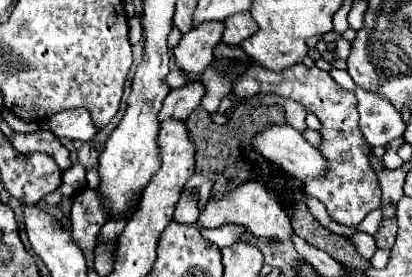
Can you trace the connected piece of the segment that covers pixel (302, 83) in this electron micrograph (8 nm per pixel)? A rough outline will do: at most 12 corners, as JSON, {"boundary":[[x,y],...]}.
{"boundary":[[250,65],[232,93],[290,97],[320,123],[304,191],[346,227],[382,205],[356,99],[328,71]]}

